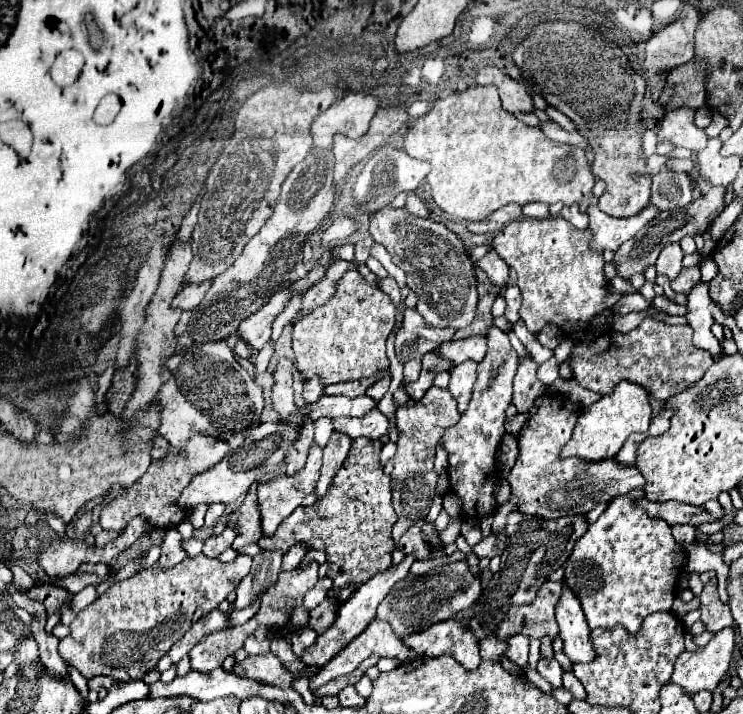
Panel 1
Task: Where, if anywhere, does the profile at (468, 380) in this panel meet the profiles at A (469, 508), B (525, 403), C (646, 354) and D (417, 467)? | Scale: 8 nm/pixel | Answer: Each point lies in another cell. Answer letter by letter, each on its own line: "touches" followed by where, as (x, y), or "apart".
A: touches (472, 389)
B: apart
C: apart
D: touches (455, 399)

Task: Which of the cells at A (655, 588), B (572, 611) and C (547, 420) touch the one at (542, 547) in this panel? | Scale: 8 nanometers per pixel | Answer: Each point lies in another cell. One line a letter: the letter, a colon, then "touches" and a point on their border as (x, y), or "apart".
A: touches (574, 545)
B: apart
C: touches (538, 516)

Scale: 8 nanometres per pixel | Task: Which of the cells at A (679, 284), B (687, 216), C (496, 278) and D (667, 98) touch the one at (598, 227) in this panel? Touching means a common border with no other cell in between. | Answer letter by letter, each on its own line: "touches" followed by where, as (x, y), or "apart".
A: apart
B: touches (637, 232)
C: apart
D: apart

